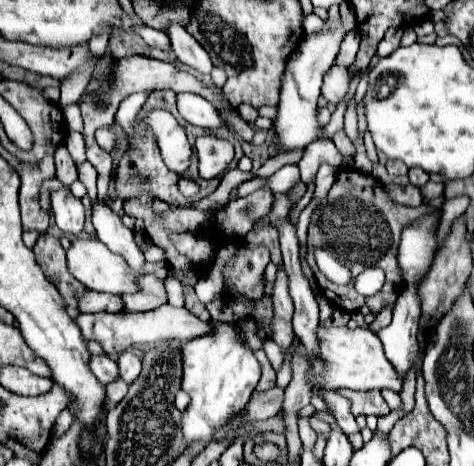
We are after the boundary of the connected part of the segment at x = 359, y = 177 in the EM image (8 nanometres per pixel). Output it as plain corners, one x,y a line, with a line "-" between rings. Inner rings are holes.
342,167
338,171
336,181
330,187
328,195
316,205
316,209
312,213
312,223
310,223
310,229
308,229
306,261
312,267
322,293
336,307
342,307
346,311
358,311
362,305
368,305
370,311
376,315
376,313
380,313
382,307
392,305
396,301
396,295
398,295
398,289
400,289
400,271
398,271
398,263
396,263
400,233
402,233
404,225
412,223
420,215
432,213
432,211
436,211
436,209
432,209
426,201
416,209
408,209
406,205
400,205
400,203
392,201
388,197
386,185
382,185
372,175
360,173
356,169
-
314,249
328,249
332,255
338,257
338,261
342,265
346,265
352,271
352,277
366,267
380,267
380,269
386,271
386,285
382,287
380,293
376,293
374,297
368,297
368,299
356,295
354,289
352,289
352,283
334,285
326,279
326,275
322,275
322,271
318,271
316,261
314,261

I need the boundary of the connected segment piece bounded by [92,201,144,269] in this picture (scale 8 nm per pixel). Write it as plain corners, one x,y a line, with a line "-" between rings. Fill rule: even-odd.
98,201
94,205
94,217
92,217
94,229
98,239
108,245
114,253
124,255
124,259
128,261
128,265
132,269
140,269
144,263
144,255
142,251
136,247
132,231
126,229
122,225
122,219
118,217
118,213
114,213
108,203

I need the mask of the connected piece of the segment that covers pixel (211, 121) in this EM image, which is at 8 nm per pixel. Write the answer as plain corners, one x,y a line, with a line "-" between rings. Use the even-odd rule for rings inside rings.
178,93
176,103
178,113
192,125
200,125
204,129
218,129
224,125
220,113
212,107
212,103
208,103
196,93

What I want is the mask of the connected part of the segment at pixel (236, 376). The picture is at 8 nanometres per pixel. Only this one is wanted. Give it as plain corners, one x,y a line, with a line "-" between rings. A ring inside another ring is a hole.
214,323
214,331
196,337
182,345
184,377
182,389
192,397
188,409
182,413
182,431
190,441
212,441
212,433
226,425
248,403
256,383
260,381
262,367
254,351
244,343
234,323

